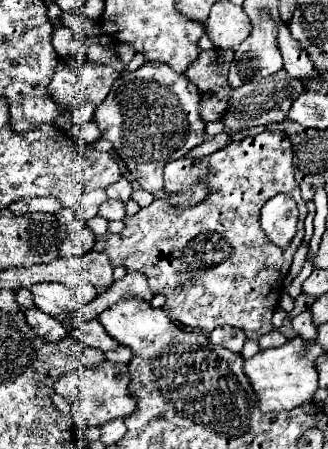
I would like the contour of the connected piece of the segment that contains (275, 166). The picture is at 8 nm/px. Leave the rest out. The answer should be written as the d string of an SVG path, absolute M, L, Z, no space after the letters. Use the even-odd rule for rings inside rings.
M262 132L248 136L242 142L232 142L224 150L204 156L204 158L178 158L168 162L164 168L164 190L178 192L196 182L196 178L210 184L208 198L192 208L174 208L164 200L154 200L150 206L140 208L134 216L124 218L124 230L120 234L104 234L96 238L94 250L106 252L112 266L124 266L128 272L138 270L146 274L152 294L164 294L164 310L176 322L182 322L190 328L200 328L212 332L216 326L236 326L244 330L248 338L258 340L260 336L272 332L272 314L278 306L282 294L282 282L290 270L292 258L298 246L304 240L304 220L306 220L306 202L300 196L300 186L294 180L292 166L292 144L284 132ZM276 194L288 194L296 200L300 210L298 232L290 242L290 248L276 248L260 228L260 210L268 198Z

